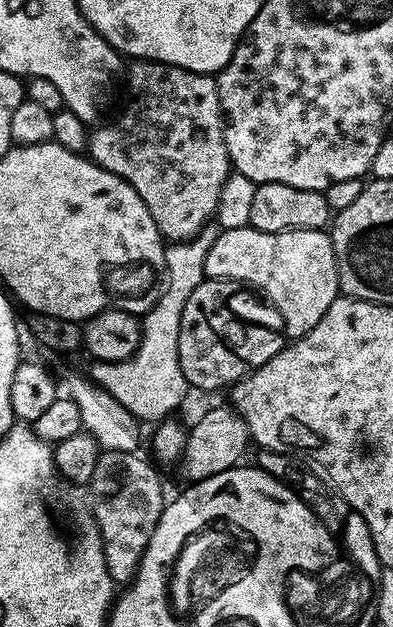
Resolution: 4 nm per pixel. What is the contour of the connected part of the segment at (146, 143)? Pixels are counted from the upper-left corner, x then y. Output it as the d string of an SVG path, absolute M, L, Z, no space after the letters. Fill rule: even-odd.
M133 59L129 64L132 65L129 68L127 65L122 76L124 109L117 114L116 120L96 126L101 128L91 129L87 155L99 168L112 172L134 186L138 198L146 202L146 210L150 210L150 218L154 218L165 241L191 242L211 222L230 173L220 99L216 93L216 76L151 60Z

